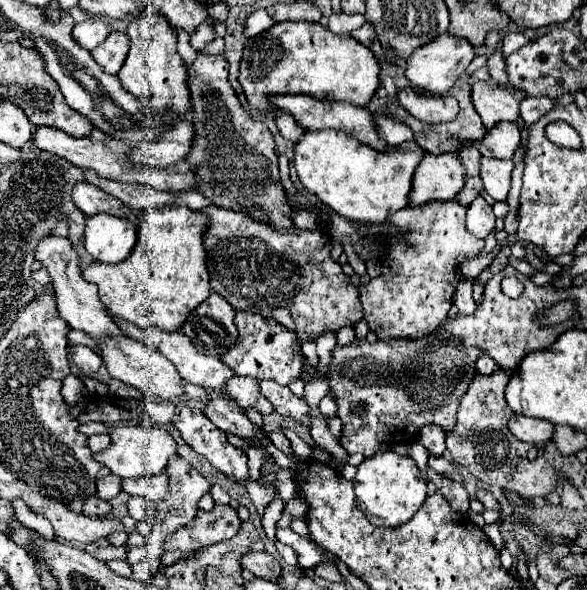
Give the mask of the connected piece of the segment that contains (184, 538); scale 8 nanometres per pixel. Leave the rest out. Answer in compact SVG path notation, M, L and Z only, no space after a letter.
M214 504L212 510L198 510L188 524L172 532L164 542L164 550L200 550L236 536L238 530L238 512L230 504Z

